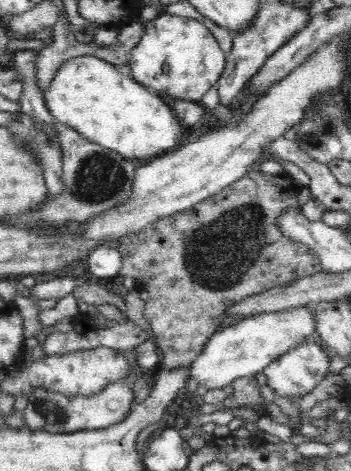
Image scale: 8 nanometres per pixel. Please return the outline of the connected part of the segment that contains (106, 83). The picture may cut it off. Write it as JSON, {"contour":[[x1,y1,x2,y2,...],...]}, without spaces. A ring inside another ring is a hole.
{"contour":[[90,55,67,60,44,94,46,107,58,123,76,130,83,138,139,163,179,146,185,125,173,115,163,97,135,82,125,69]]}

